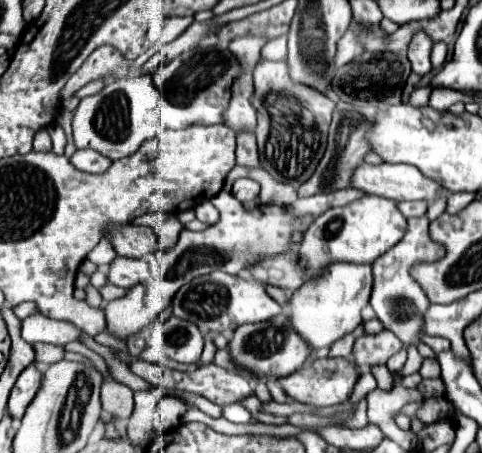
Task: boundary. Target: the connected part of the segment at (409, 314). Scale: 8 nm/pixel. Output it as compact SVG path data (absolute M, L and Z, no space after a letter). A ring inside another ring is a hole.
M428 217L408 219L408 231L402 237L402 241L398 241L390 251L386 251L386 255L378 257L372 265L374 267L374 289L372 289L370 305L376 317L380 319L380 323L388 331L398 335L404 347L420 341L422 315L426 313L426 307L430 307L430 301L426 299L426 293L422 291L420 283L410 275L410 267L414 267L414 263L432 263L432 261L442 259L442 255L446 255L446 247L430 239L428 225L430 225Z

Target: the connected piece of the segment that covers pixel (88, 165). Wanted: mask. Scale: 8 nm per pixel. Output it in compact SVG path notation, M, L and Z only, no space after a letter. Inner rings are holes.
M78 149L72 157L70 157L72 165L80 171L86 173L104 173L110 167L110 159L106 159L104 155L100 155L94 149Z

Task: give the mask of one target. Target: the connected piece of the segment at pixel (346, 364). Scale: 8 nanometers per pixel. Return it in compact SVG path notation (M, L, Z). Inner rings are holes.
M330 357L330 359L324 361L324 365L308 363L298 373L288 375L286 379L280 379L282 389L286 391L288 397L292 397L298 403L312 405L312 407L330 407L330 405L344 403L348 399L350 391L354 389L356 381L358 381L356 367L350 361L342 359L342 357Z

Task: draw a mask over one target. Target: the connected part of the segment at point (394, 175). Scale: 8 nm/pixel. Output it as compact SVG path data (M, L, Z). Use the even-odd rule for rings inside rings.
M390 163L358 165L350 179L350 187L352 185L368 195L386 197L392 201L434 201L440 189L438 183L424 177L416 167Z

